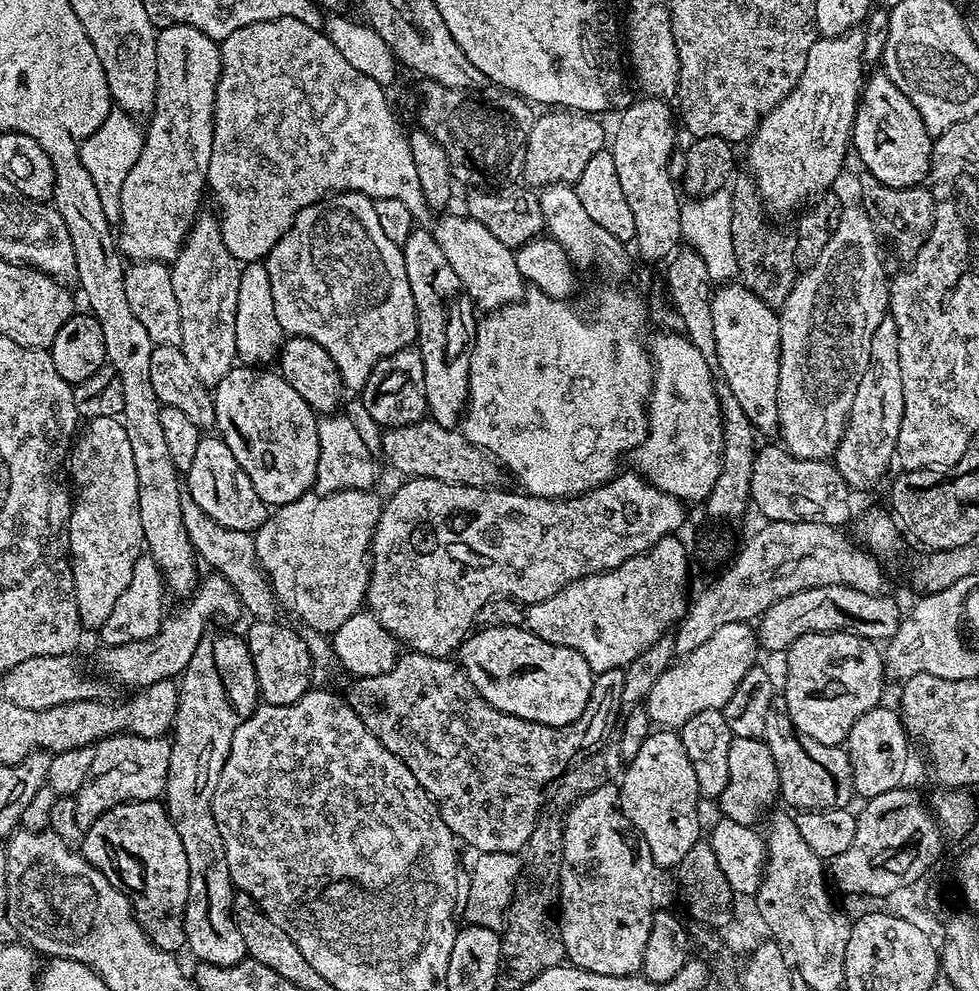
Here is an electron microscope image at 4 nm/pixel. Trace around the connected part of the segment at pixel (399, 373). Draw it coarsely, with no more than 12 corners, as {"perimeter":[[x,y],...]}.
{"perimeter":[[415,347],[374,366],[358,399],[381,429],[428,416]]}

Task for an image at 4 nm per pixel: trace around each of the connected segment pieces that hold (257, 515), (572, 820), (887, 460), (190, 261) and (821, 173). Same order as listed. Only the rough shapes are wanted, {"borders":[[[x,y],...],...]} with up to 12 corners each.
{"borders":[[[216,434],[201,435],[186,494],[218,526],[255,533],[269,505]],[[615,783],[564,820],[558,931],[573,965],[642,969],[649,843]],[[888,314],[834,463],[849,489],[894,464],[902,426],[898,326]],[[215,213],[171,263],[180,350],[215,390],[237,367],[242,271]],[[864,33],[819,37],[763,119],[748,169],[786,214],[850,150]]]}

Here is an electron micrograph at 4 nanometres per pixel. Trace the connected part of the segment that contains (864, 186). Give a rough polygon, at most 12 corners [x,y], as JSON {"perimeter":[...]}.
{"perimeter":[[861,171],[859,203],[910,262],[934,226],[928,186]]}

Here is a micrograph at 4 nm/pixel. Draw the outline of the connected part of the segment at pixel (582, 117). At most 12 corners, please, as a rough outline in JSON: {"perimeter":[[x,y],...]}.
{"perimeter":[[537,115],[522,180],[575,182],[605,151],[597,117]]}

